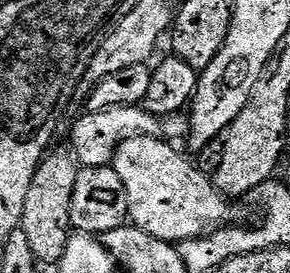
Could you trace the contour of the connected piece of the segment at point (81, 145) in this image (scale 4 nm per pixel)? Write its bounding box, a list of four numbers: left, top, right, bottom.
[70,105,190,167]

